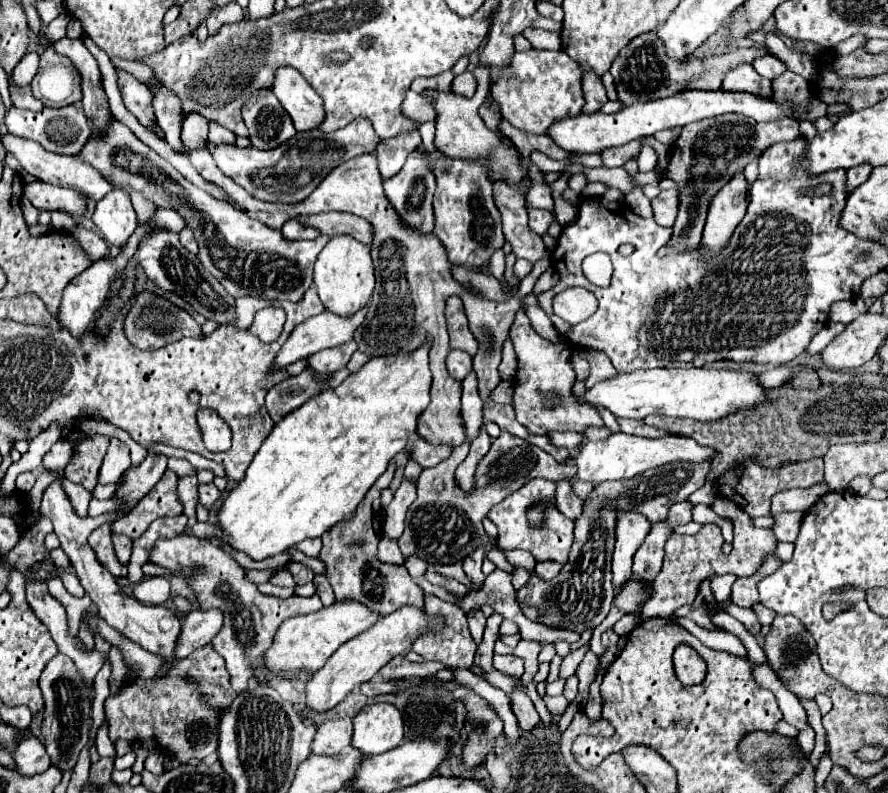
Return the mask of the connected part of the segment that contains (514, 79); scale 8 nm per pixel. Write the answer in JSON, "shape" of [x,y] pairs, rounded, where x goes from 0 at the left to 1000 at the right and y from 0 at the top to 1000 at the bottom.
{"shape":[[[581,64],[577,72],[577,90],[559,102],[554,120],[563,130],[565,148],[581,163],[592,168],[615,168],[622,155],[655,142],[655,87],[646,74],[640,72],[637,64]]]}

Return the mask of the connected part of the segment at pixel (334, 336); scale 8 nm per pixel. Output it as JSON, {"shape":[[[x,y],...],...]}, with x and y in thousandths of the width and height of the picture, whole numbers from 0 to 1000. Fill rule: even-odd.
{"shape":[[[408,387],[394,400],[383,400],[372,392],[347,400],[329,417],[327,427],[318,435],[315,445],[311,448],[311,463],[327,460],[363,440],[396,430],[396,420],[410,405],[412,395],[414,395],[414,387]]]}

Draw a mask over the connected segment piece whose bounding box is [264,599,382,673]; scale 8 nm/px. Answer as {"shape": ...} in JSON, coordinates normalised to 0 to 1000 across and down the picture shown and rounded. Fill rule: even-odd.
{"shape":[[[387,755],[387,758],[378,758],[372,765],[363,765],[354,773],[347,776],[336,776],[329,781],[322,781],[311,803],[306,816],[300,821],[297,834],[300,841],[304,846],[336,846],[342,844],[347,849],[358,846],[367,831],[392,806],[401,803],[403,798],[412,796],[414,791],[419,791],[423,783],[428,783],[430,776],[419,770],[417,765],[412,765],[410,760],[403,760],[401,755]]]}

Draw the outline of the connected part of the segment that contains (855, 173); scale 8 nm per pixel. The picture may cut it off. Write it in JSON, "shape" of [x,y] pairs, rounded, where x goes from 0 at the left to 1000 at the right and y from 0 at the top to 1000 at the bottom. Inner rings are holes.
{"shape":[[[973,206],[955,213],[955,243],[959,243],[966,233],[971,233],[977,226],[980,216],[982,216],[982,208],[973,208]]]}

